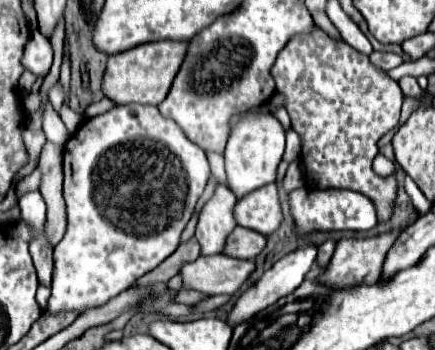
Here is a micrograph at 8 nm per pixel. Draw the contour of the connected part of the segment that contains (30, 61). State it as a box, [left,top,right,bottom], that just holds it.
[22,31,52,77]

